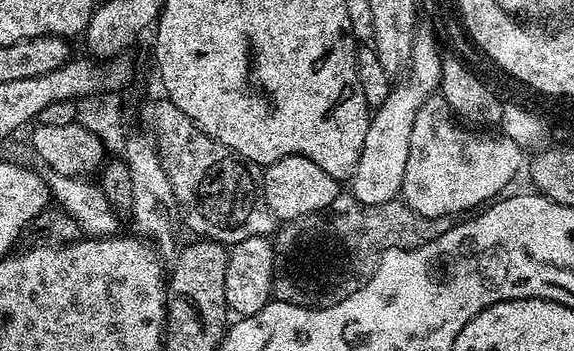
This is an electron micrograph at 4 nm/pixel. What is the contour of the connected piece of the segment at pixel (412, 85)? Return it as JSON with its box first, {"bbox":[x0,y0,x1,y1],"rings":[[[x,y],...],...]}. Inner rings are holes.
{"bbox":[351,27,443,205],"rings":[[[423,27],[418,28],[414,32],[407,77],[402,78],[403,81],[390,90],[384,103],[376,106],[370,116],[359,164],[351,178],[351,193],[358,202],[380,205],[394,200],[400,194],[415,115],[418,114],[419,107],[440,88],[442,70],[443,59],[438,55],[434,34],[431,35]]]}

